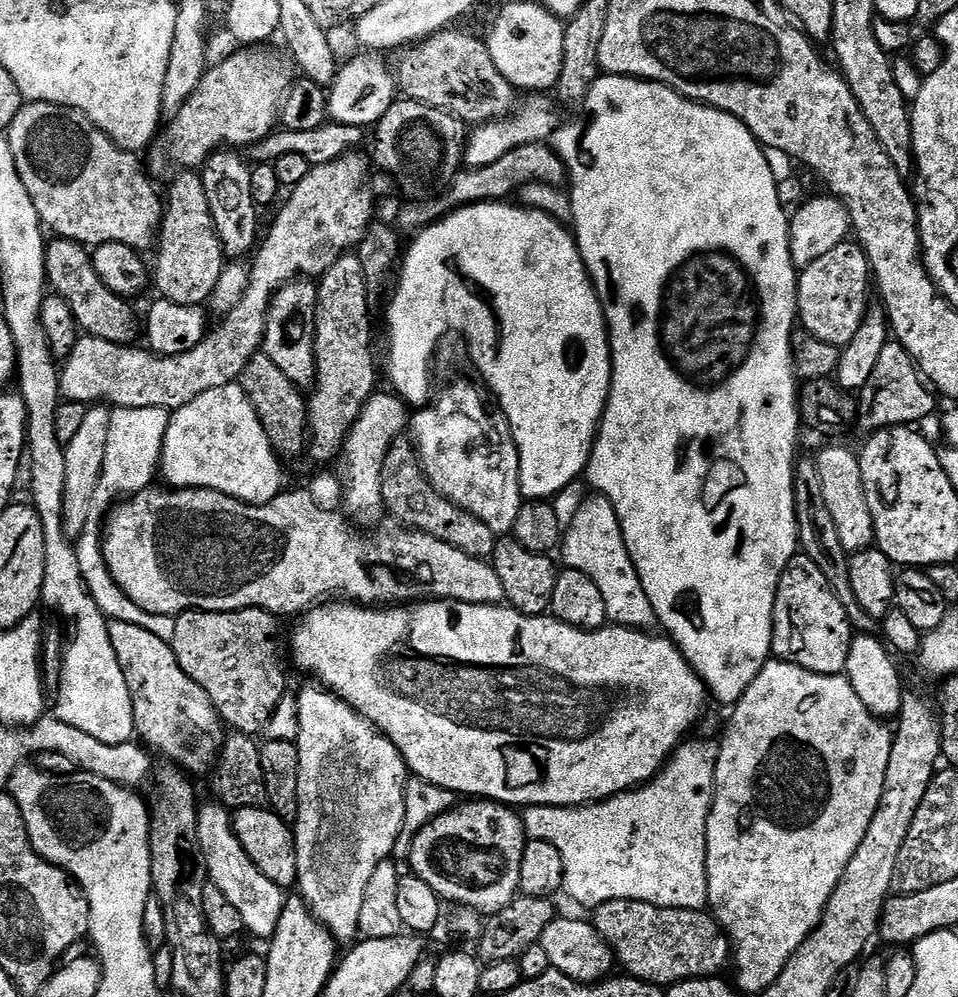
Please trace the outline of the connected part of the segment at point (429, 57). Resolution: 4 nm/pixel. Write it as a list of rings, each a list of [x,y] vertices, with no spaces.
[[[454,29],[436,32],[409,47],[412,49],[405,54],[396,69],[399,93],[405,99],[420,101],[449,112],[470,126],[503,119],[517,103],[516,90],[494,65],[487,43],[481,37],[478,39]]]

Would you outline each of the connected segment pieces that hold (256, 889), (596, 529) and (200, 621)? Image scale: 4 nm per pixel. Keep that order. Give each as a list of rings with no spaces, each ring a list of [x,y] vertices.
[[[219,802],[211,803],[205,808],[203,805],[196,817],[196,833],[208,867],[209,881],[216,884],[218,890],[226,894],[226,898],[230,898],[247,931],[252,931],[256,936],[271,938],[276,933],[278,918],[282,918],[285,893],[277,884],[270,882],[270,878],[266,878],[256,869],[254,862],[238,842],[236,832],[232,829],[233,813]]]
[[[585,495],[582,506],[578,506],[578,514],[574,514],[574,518],[563,529],[558,552],[564,555],[563,563],[567,567],[586,574],[594,586],[598,586],[606,604],[608,620],[613,625],[648,630],[651,624],[657,623],[656,611],[650,606],[650,598],[646,598],[646,590],[642,590],[642,582],[626,550],[618,514],[605,496]]]
[[[243,608],[237,612],[189,610],[175,617],[175,622],[170,643],[178,658],[178,666],[182,666],[184,673],[198,682],[202,690],[206,690],[221,721],[229,729],[245,736],[259,737],[275,714],[280,700],[289,691],[288,676],[284,673],[284,656],[280,653],[281,621],[264,608]]]

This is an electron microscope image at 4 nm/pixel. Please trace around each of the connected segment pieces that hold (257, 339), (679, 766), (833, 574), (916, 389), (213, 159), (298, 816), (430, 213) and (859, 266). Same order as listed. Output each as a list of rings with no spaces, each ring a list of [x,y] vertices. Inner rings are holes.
[[[341,158],[329,164],[309,167],[308,176],[302,178],[302,182],[298,182],[296,187],[287,193],[287,196],[288,201],[275,218],[273,228],[265,236],[263,233],[251,257],[253,260],[248,268],[248,285],[241,300],[222,316],[221,324],[217,328],[215,325],[204,337],[203,342],[194,346],[194,350],[186,350],[186,354],[157,356],[155,352],[145,350],[143,347],[140,349],[136,348],[137,346],[121,346],[114,342],[106,342],[102,338],[94,338],[87,334],[81,335],[60,368],[61,397],[65,401],[73,400],[89,406],[107,402],[116,408],[175,410],[194,402],[194,398],[198,398],[198,394],[206,394],[206,390],[218,390],[218,386],[237,383],[242,370],[246,370],[246,362],[250,362],[250,358],[254,358],[261,351],[268,307],[276,291],[298,275],[323,275],[323,272],[337,258],[359,245],[374,218],[372,216],[373,193],[366,187],[366,180],[356,176],[356,164],[352,158]]]
[[[688,738],[672,753],[664,767],[646,784],[627,792],[619,792],[616,796],[609,796],[607,800],[581,804],[573,808],[550,808],[547,806],[528,806],[523,809],[522,819],[524,831],[533,840],[550,842],[562,854],[564,867],[563,891],[568,892],[572,900],[577,900],[587,910],[594,910],[599,904],[611,900],[637,900],[653,904],[659,908],[681,908],[695,912],[708,908],[708,875],[706,874],[706,830],[708,829],[708,815],[712,809],[712,795],[716,793],[716,753],[718,744],[713,740],[692,740]]]
[[[801,463],[796,469],[796,534],[798,544],[803,555],[809,556],[822,570],[823,577],[834,590],[838,602],[842,602],[842,610],[846,610],[848,621],[853,629],[860,634],[872,634],[877,631],[877,617],[866,614],[850,586],[850,570],[848,569],[849,553],[845,552],[842,542],[838,542],[838,530],[834,530],[834,518],[830,518],[830,510],[826,510],[824,499],[822,498],[822,486],[816,473],[815,463]]]
[[[895,342],[882,346],[882,354],[878,354],[874,370],[870,370],[867,382],[859,388],[858,398],[858,424],[860,420],[868,434],[881,428],[916,426],[919,420],[927,421],[937,400],[933,389],[920,375],[920,369],[909,360],[904,347]]]
[[[236,150],[213,152],[200,172],[202,186],[206,190],[206,202],[210,206],[212,224],[216,228],[220,245],[224,248],[224,255],[228,258],[244,258],[240,257],[244,255],[247,257],[258,244],[258,232],[256,236],[258,209],[250,194],[251,173],[249,161]]]
[[[315,687],[304,688],[295,697],[297,710],[294,743],[300,763],[294,817],[298,864],[296,884],[299,895],[303,896],[308,909],[316,915],[317,920],[341,945],[344,943],[344,946],[348,946],[357,939],[360,931],[358,914],[362,910],[364,897],[364,880],[362,872],[360,876],[360,867],[363,864],[375,865],[381,855],[380,836],[376,832],[384,832],[384,844],[392,848],[396,844],[396,835],[405,831],[404,785],[410,773],[400,751],[361,712],[351,708],[345,700],[327,688]]]
[[[545,143],[523,144],[520,147],[507,151],[502,158],[488,164],[486,167],[463,169],[456,173],[447,188],[438,195],[418,198],[416,202],[408,203],[402,210],[401,226],[404,228],[428,227],[433,221],[447,215],[465,204],[481,202],[498,202],[507,199],[521,188],[522,185],[532,182],[543,182],[555,187],[561,187],[566,180],[566,169],[561,158]]]
[[[842,243],[814,258],[814,262],[799,269],[796,282],[796,310],[803,331],[814,334],[814,338],[822,338],[822,342],[837,346],[848,344],[852,332],[844,327],[864,319],[864,291],[867,288],[870,288],[868,255],[859,243]]]

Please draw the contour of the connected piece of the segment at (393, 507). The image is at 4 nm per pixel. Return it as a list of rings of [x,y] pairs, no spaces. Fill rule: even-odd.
[[[393,439],[381,466],[380,498],[383,507],[386,512],[388,508],[394,519],[404,523],[401,525],[430,534],[471,556],[491,557],[496,548],[497,533],[492,532],[490,526],[483,524],[477,516],[471,516],[464,509],[451,504],[434,485],[428,483],[428,477],[420,467],[420,457],[417,456],[411,439]]]

